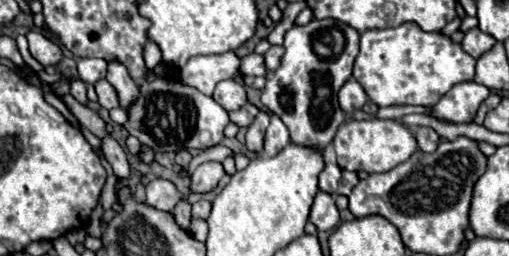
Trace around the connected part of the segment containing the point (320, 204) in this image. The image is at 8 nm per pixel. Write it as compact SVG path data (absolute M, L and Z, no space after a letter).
M318 191L310 209L310 221L318 227L318 231L332 231L338 225L340 217L338 217L336 201L330 193Z

